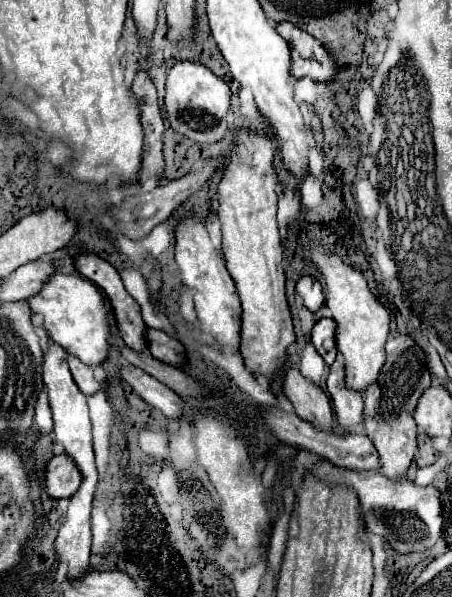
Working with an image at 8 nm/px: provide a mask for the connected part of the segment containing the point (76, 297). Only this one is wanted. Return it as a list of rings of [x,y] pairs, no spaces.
[[[55,273],[41,293],[37,293],[33,299],[29,299],[31,311],[43,315],[43,325],[47,335],[59,343],[67,353],[67,363],[71,367],[71,375],[79,389],[85,395],[95,395],[103,383],[93,377],[93,369],[89,365],[101,365],[107,359],[109,353],[109,337],[111,337],[111,325],[109,325],[109,313],[103,303],[103,295],[95,283],[81,275],[63,275]]]

